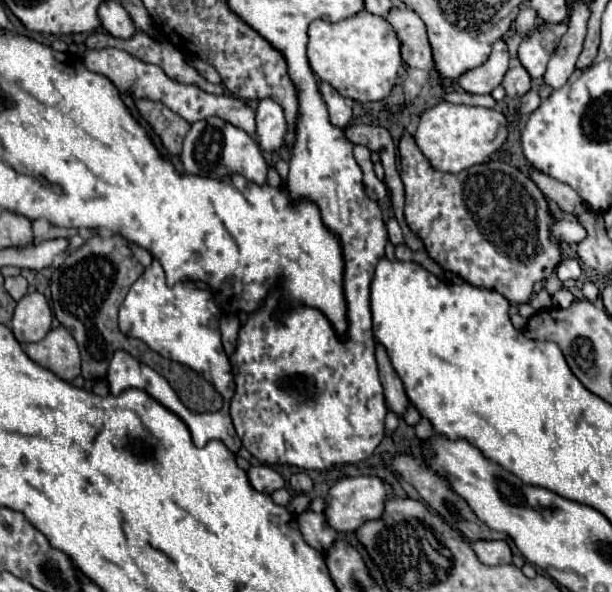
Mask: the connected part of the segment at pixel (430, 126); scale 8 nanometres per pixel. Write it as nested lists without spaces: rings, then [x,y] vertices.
[[[440,101],[438,105],[424,109],[420,113],[420,123],[418,129],[414,131],[414,141],[436,171],[460,173],[476,163],[482,163],[488,155],[498,151],[506,135],[508,135],[508,121],[502,113],[484,107],[452,105]]]

